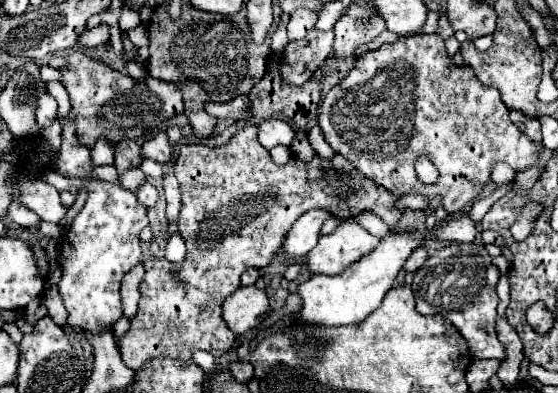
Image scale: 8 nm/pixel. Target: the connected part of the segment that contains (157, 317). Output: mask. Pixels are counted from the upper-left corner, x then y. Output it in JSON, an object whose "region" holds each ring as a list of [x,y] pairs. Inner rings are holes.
{"region":[[[255,125],[243,127],[231,137],[227,145],[217,149],[211,149],[207,145],[181,145],[175,161],[175,177],[181,187],[179,235],[187,243],[187,257],[183,263],[179,263],[179,267],[157,257],[143,263],[145,277],[141,283],[139,309],[137,315],[131,319],[129,331],[119,341],[119,353],[123,363],[135,371],[141,369],[143,361],[155,357],[189,361],[193,351],[197,349],[207,351],[215,357],[227,353],[235,343],[235,335],[231,335],[225,321],[221,319],[223,299],[239,287],[239,277],[243,271],[247,271],[249,267],[267,267],[271,263],[291,225],[305,211],[323,209],[337,219],[351,219],[365,211],[371,211],[379,215],[389,225],[389,229],[393,229],[403,215],[403,211],[395,207],[399,197],[369,181],[363,173],[357,173],[355,169],[349,173],[331,169],[327,171],[327,175],[321,175],[317,181],[309,183],[303,161],[293,159],[283,167],[275,165],[269,151],[259,145]]]}

